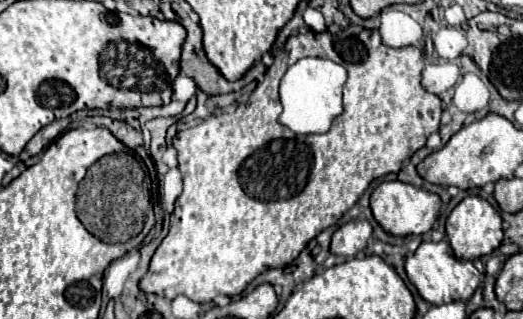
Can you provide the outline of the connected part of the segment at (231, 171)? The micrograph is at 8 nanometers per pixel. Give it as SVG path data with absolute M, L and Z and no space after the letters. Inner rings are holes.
M347 27L339 33L293 33L275 57L275 63L267 69L263 83L251 93L249 103L239 103L233 113L211 115L201 123L179 131L173 139L179 171L183 175L183 193L175 201L169 235L157 247L139 287L145 293L167 299L187 295L191 301L209 303L217 295L241 295L259 273L271 267L285 267L297 259L311 239L335 225L343 213L359 201L373 179L387 173L399 173L403 161L421 149L427 137L439 129L443 111L441 99L423 89L423 67L425 57L417 47L387 47L381 43L377 29ZM309 55L333 59L349 71L343 95L345 111L335 117L331 129L323 135L295 135L291 129L277 123L281 115L277 93L279 81L291 63Z

